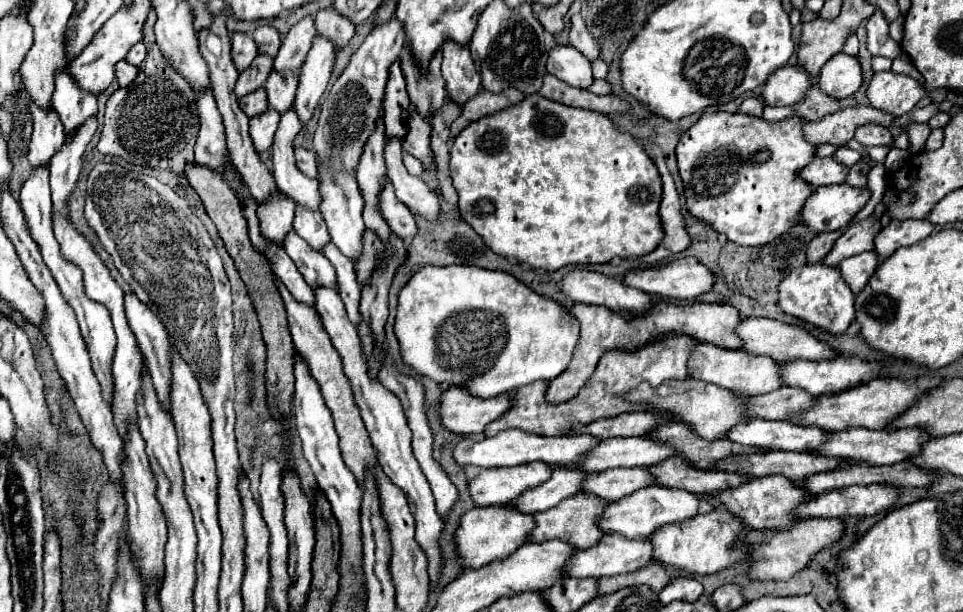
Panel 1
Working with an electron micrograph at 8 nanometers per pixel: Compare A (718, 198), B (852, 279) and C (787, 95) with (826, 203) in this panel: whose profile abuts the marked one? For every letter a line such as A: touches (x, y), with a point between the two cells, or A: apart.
A: touches (803, 205)
B: apart
C: apart

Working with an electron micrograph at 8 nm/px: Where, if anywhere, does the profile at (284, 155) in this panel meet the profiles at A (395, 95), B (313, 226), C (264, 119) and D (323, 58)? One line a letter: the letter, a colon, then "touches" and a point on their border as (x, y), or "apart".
A: apart
B: touches (307, 206)
C: touches (275, 131)
D: touches (297, 114)

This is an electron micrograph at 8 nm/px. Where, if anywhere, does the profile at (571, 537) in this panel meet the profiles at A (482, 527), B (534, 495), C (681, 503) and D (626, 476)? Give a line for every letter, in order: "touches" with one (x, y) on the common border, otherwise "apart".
A: touches (532, 528)
B: touches (556, 504)
C: touches (597, 517)
D: touches (594, 494)

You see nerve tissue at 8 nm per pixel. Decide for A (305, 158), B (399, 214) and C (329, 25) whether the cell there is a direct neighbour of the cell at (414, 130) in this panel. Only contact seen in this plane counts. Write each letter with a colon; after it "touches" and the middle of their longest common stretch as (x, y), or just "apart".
A: apart
B: apart
C: apart

